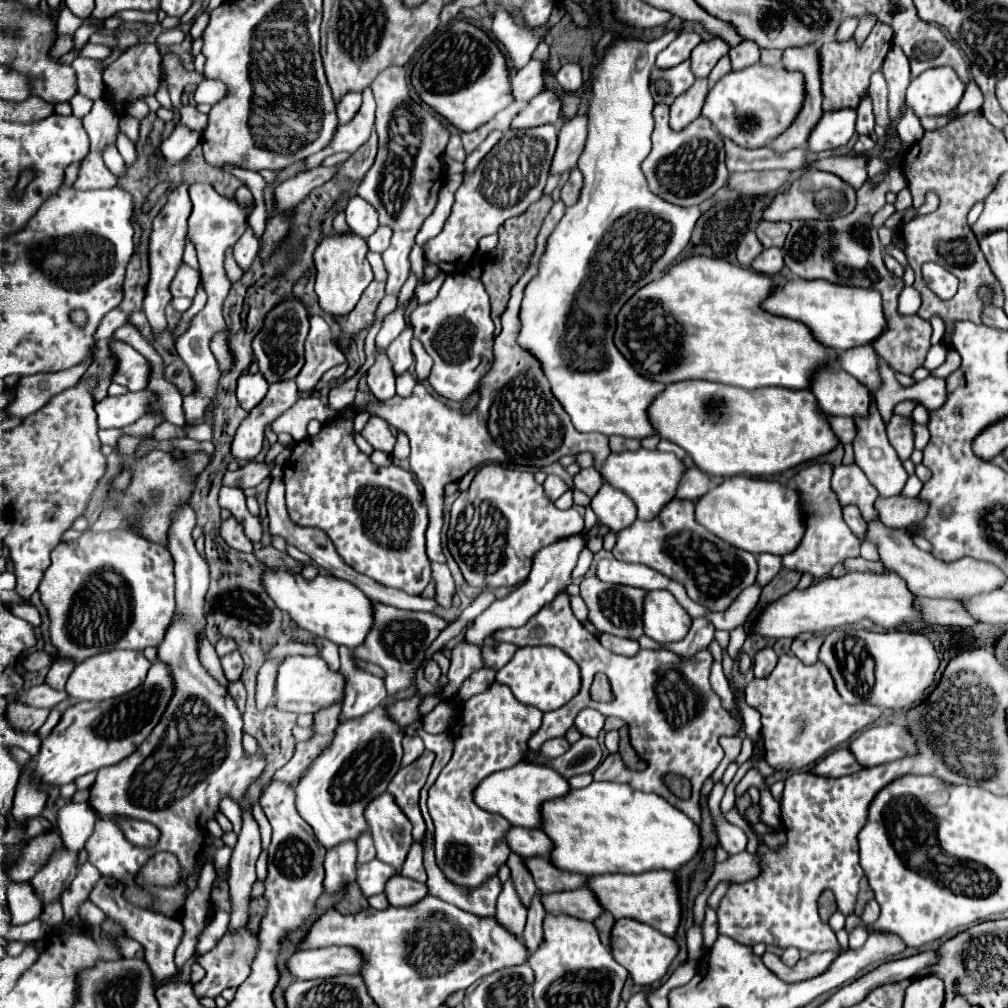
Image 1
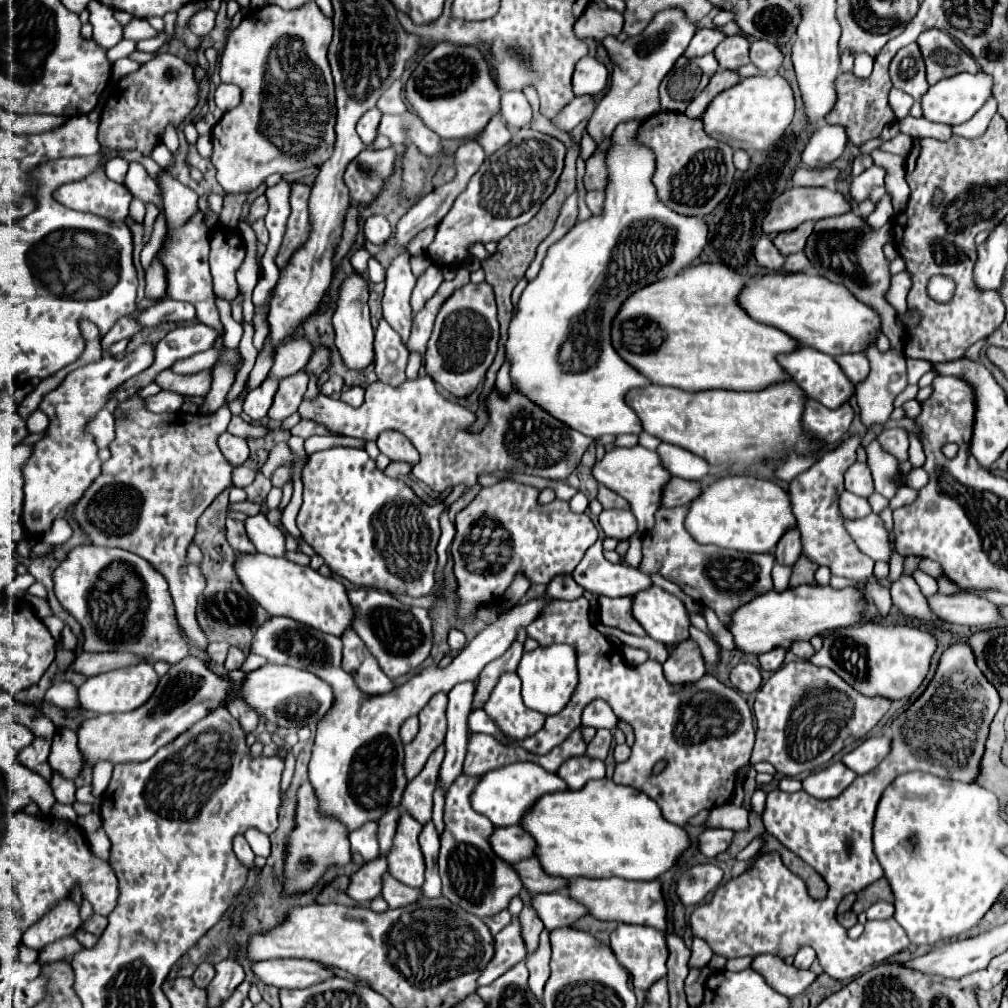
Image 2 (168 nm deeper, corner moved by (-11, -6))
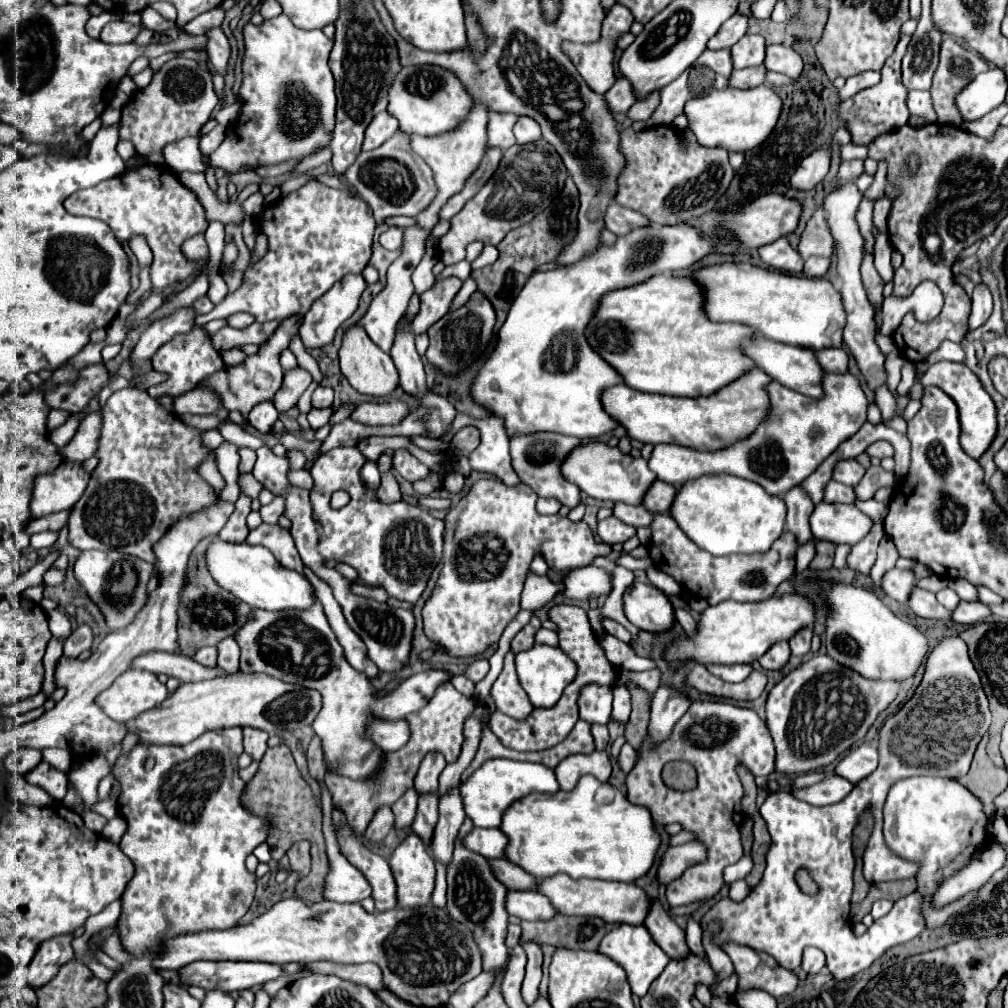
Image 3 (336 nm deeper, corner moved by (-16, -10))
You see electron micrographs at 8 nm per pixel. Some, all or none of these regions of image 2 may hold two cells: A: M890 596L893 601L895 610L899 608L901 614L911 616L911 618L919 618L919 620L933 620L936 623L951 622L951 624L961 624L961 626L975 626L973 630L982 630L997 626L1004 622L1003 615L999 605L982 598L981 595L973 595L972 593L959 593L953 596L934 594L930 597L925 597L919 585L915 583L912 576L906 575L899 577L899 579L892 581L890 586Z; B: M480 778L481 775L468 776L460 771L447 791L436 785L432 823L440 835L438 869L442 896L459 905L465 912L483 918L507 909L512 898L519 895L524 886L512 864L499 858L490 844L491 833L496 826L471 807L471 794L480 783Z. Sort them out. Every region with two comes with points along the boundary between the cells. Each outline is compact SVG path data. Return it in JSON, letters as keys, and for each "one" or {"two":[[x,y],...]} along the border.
{"A":{"two":[[927,597],[926,600],[930,609],[940,621]]},"B":{"two":[[445,791],[443,798],[443,831],[440,835]]}}

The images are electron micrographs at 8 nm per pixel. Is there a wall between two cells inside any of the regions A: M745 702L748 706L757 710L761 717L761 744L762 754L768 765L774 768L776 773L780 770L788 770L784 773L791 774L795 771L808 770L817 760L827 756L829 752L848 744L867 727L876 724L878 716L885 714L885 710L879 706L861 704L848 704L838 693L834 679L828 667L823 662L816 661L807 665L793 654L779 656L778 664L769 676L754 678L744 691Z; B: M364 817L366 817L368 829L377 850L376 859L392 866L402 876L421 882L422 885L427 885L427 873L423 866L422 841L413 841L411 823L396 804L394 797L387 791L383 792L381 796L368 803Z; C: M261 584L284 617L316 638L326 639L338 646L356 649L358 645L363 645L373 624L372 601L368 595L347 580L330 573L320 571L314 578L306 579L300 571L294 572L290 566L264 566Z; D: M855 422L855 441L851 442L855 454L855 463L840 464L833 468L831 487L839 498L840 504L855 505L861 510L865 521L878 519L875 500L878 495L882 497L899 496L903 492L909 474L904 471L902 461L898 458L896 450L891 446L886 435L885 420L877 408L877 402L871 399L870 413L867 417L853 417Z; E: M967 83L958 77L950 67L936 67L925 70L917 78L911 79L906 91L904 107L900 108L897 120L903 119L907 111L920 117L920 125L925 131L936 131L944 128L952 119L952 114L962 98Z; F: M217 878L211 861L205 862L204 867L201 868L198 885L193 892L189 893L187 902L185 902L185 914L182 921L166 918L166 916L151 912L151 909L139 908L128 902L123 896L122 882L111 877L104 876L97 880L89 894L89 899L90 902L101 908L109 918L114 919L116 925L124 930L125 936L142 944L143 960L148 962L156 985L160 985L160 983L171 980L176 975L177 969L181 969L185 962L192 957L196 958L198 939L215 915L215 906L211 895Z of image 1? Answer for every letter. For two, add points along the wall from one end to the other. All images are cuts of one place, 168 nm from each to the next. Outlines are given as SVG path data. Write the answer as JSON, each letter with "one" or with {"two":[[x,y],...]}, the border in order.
{"A":"one","B":{"two":[[413,841],[401,865],[401,872]]},"C":"one","D":{"two":[[855,462],[867,478],[878,494]]},"E":{"two":[[951,116],[924,116],[921,119]]},"F":{"two":[[181,921],[181,939],[174,952],[174,963],[177,968]]}}

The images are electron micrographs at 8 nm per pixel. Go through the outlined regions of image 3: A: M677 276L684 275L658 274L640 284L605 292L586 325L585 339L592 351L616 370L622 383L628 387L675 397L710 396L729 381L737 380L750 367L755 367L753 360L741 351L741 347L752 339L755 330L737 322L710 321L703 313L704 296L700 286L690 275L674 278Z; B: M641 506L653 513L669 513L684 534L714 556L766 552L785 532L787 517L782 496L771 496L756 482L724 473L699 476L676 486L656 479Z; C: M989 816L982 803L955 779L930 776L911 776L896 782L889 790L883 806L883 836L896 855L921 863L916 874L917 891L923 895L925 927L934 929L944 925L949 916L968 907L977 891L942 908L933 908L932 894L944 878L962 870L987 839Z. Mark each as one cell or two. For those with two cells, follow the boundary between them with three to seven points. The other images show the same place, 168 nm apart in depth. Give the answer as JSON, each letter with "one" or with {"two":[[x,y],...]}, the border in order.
{"A":"one","B":{"two":[[679,485],[669,505],[669,513]]},"C":"one"}

